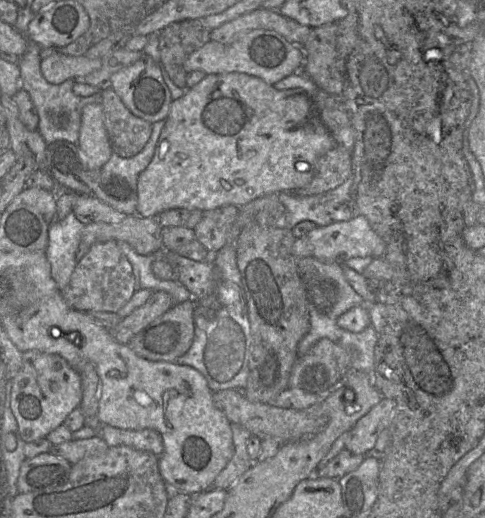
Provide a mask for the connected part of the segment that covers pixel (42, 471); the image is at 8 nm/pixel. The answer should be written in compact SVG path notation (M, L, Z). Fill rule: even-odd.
M50 452L26 458L21 464L17 481L19 493L64 484L69 477L72 465L67 459Z

